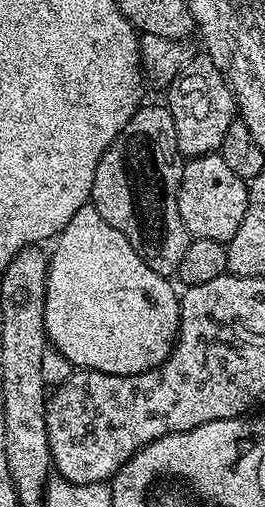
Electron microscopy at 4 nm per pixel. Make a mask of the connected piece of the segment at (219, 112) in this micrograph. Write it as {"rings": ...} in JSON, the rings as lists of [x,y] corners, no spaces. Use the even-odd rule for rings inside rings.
{"rings":[[[205,54],[191,55],[190,61],[170,83],[165,96],[172,122],[176,122],[176,142],[183,157],[217,153],[222,147],[228,126],[232,126],[236,118],[236,105],[234,91],[222,77],[222,72],[214,65],[212,58]]]}

